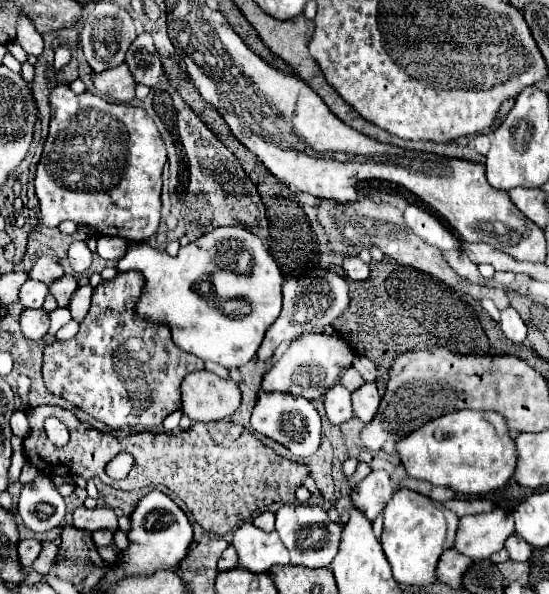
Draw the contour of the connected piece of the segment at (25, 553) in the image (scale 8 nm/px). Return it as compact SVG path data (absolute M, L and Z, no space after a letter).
M30 539L30 541L20 541L18 543L18 555L20 555L20 563L24 567L32 567L32 563L40 555L40 551L42 551L42 541L40 539Z

